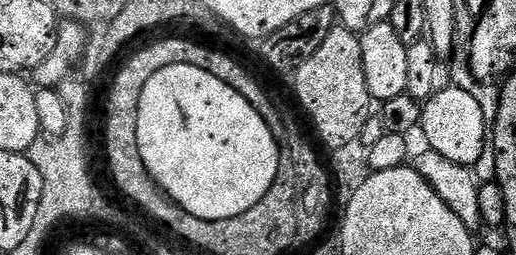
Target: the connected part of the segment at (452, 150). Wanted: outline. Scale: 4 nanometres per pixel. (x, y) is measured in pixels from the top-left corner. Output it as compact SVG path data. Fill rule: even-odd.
M452 85L440 86L421 107L421 132L428 148L448 161L462 167L474 168L476 161L489 147L489 122L477 105L476 98L465 89Z

